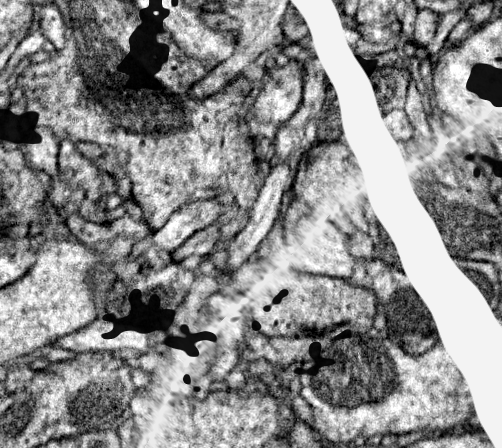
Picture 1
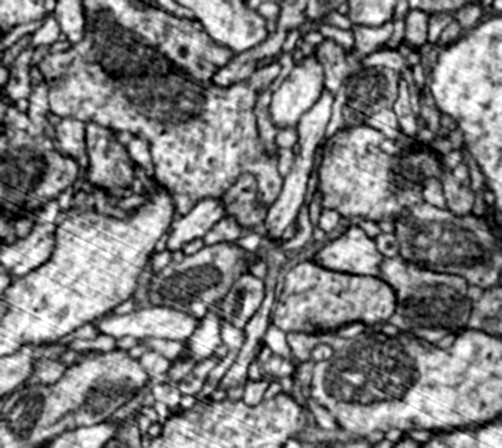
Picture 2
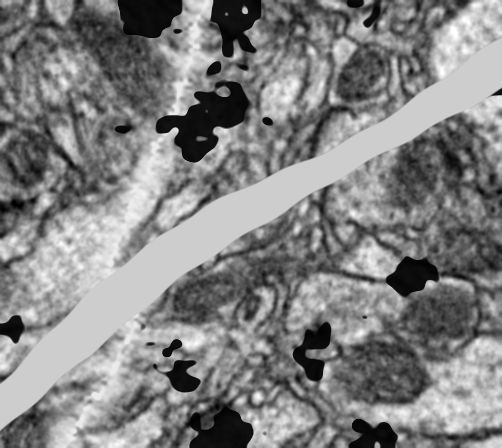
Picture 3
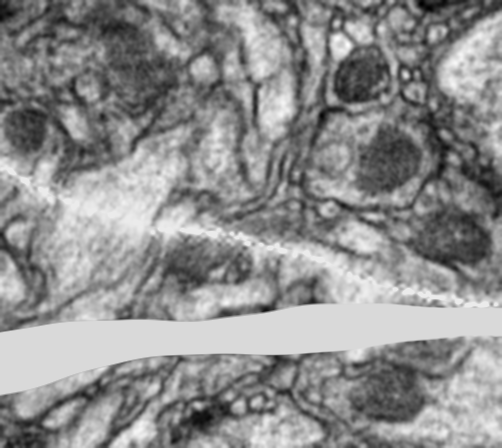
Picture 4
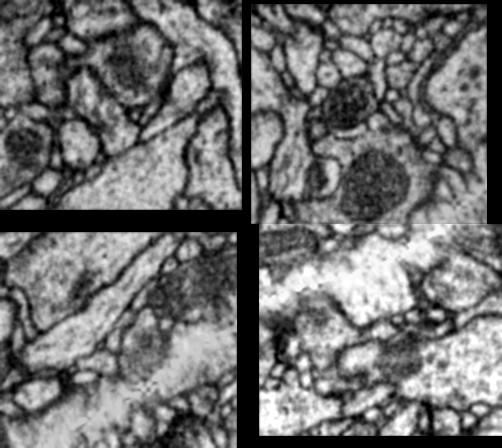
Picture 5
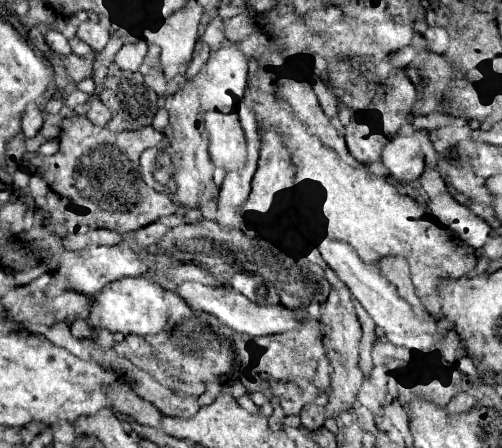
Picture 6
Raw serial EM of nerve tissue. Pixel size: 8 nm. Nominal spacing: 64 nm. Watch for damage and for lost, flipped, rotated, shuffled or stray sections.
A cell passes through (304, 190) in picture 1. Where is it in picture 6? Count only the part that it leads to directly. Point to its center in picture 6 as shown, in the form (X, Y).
(97, 174)

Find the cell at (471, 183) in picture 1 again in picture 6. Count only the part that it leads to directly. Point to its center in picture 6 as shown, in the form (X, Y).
(8, 222)

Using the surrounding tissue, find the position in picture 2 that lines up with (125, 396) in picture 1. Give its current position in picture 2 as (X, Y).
(147, 383)

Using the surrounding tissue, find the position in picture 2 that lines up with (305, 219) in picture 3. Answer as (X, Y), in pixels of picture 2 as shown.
(292, 211)

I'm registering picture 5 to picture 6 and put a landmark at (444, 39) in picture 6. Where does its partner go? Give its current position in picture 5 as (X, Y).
(41, 28)

